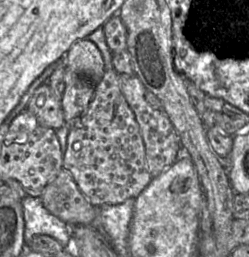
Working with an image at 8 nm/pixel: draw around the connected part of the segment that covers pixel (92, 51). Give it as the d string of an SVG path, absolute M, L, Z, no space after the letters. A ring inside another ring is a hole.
M88 40L75 41L65 54L65 66L97 84L105 73L105 64L98 47Z

